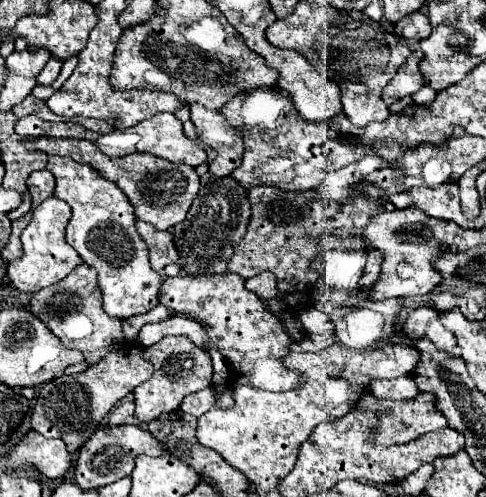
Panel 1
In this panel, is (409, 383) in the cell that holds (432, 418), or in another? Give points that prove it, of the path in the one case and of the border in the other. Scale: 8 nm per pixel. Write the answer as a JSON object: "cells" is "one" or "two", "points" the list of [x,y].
{"cells":"two","points":[[369,391],[373,396],[375,396],[375,398],[378,398],[380,401],[412,400],[413,398],[416,398],[420,394],[420,392]]}

